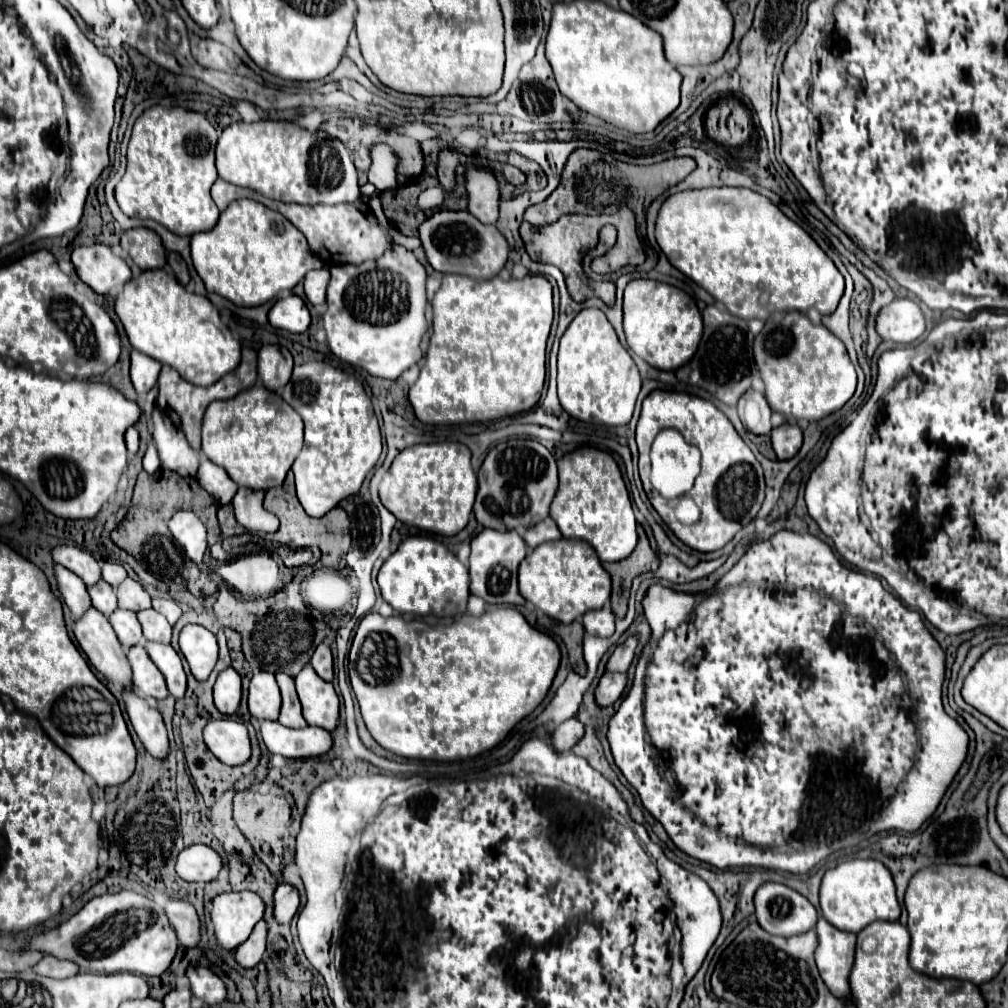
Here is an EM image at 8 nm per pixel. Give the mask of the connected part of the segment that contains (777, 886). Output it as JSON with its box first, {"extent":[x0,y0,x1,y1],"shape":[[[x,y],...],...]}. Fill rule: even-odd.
{"extent":[755,883,817,937],"shape":[[[765,883],[757,889],[755,915],[765,931],[779,937],[811,931],[817,923],[815,907],[781,883]]]}

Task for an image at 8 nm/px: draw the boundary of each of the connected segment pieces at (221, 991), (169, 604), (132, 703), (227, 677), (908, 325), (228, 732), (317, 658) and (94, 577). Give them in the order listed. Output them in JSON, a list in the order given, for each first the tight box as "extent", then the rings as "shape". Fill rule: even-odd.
[{"extent":[187,965,225,1005],"shape":[[[189,965],[187,977],[191,981],[191,993],[201,997],[207,1005],[215,1005],[225,999],[225,983],[211,969]]]},{"extent":[153,599,181,625],"shape":[[[153,599],[153,609],[165,615],[171,625],[175,625],[181,617],[181,607],[173,599]]]},{"extent":[125,691,169,759],"shape":[[[125,691],[125,709],[129,713],[131,725],[145,745],[145,749],[155,757],[155,759],[167,759],[169,755],[169,739],[167,739],[167,729],[163,725],[161,713],[157,709],[151,709],[137,693]]]},{"extent":[213,667,241,715],"shape":[[[227,667],[225,671],[219,673],[213,687],[213,697],[215,697],[215,707],[223,715],[237,713],[237,707],[241,703],[241,677],[233,667]]]},{"extent":[875,299,925,345],"shape":[[[895,299],[877,313],[875,329],[881,339],[907,345],[923,335],[925,317],[911,299]]]},{"extent":[205,719,251,765],"shape":[[[233,719],[211,721],[205,727],[205,743],[225,765],[243,765],[251,757],[251,741],[245,723]]]},{"extent":[311,643,333,681],"shape":[[[327,643],[317,645],[313,657],[311,657],[311,667],[315,669],[315,673],[325,679],[325,681],[333,681],[333,657],[331,657],[331,649]]]},{"extent":[53,545,101,587],"shape":[[[61,545],[53,549],[53,561],[67,567],[75,575],[79,575],[87,587],[95,585],[101,579],[99,563],[91,557],[89,551],[77,547],[77,545]]]}]

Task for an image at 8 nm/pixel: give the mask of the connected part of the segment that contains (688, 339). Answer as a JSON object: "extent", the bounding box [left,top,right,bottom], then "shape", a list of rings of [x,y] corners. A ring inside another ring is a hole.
{"extent":[623,279,703,369],"shape":[[[633,279],[625,287],[623,313],[629,347],[649,365],[657,369],[677,369],[697,351],[703,333],[703,319],[695,299],[685,291],[651,279]]]}

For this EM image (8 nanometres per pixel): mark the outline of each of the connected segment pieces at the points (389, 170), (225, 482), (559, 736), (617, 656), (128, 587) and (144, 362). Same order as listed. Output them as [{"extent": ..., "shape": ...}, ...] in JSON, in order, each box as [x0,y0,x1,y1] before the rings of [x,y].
[{"extent":[369,143,399,191],"shape":[[[375,143],[369,149],[371,153],[371,167],[369,167],[369,183],[373,183],[377,189],[387,191],[397,187],[397,163],[399,157],[395,151],[385,143]]]},{"extent":[197,457,237,505],"shape":[[[203,457],[203,461],[201,461],[197,481],[209,495],[213,495],[217,499],[219,505],[231,503],[237,493],[237,483],[227,475],[227,471],[223,467],[215,465],[207,457]]]},{"extent":[553,717,585,753],"shape":[[[573,717],[569,721],[563,721],[561,725],[557,725],[557,729],[553,731],[553,749],[557,753],[563,753],[563,751],[569,751],[585,733],[585,727]]]},{"extent":[607,637,637,673],"shape":[[[629,637],[623,645],[619,645],[607,661],[607,671],[625,673],[635,657],[635,645],[637,645],[637,637]]]},{"extent":[117,579,151,611],"shape":[[[125,579],[119,589],[117,589],[117,597],[119,597],[119,609],[127,609],[127,611],[143,611],[151,607],[151,597],[149,593],[133,579]]]},{"extent":[131,351,161,387],"shape":[[[131,351],[131,367],[133,367],[133,383],[139,387],[153,387],[157,383],[159,371],[161,371],[161,363],[147,357],[145,353],[139,351]]]}]

